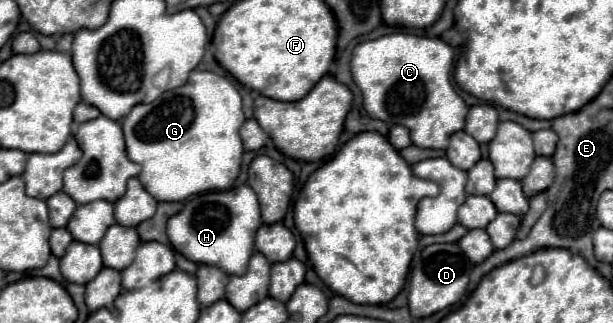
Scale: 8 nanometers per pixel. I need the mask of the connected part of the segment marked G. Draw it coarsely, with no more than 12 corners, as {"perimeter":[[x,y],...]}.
{"perimeter":[[194,69],[120,123],[156,201],[232,187],[236,87]]}

